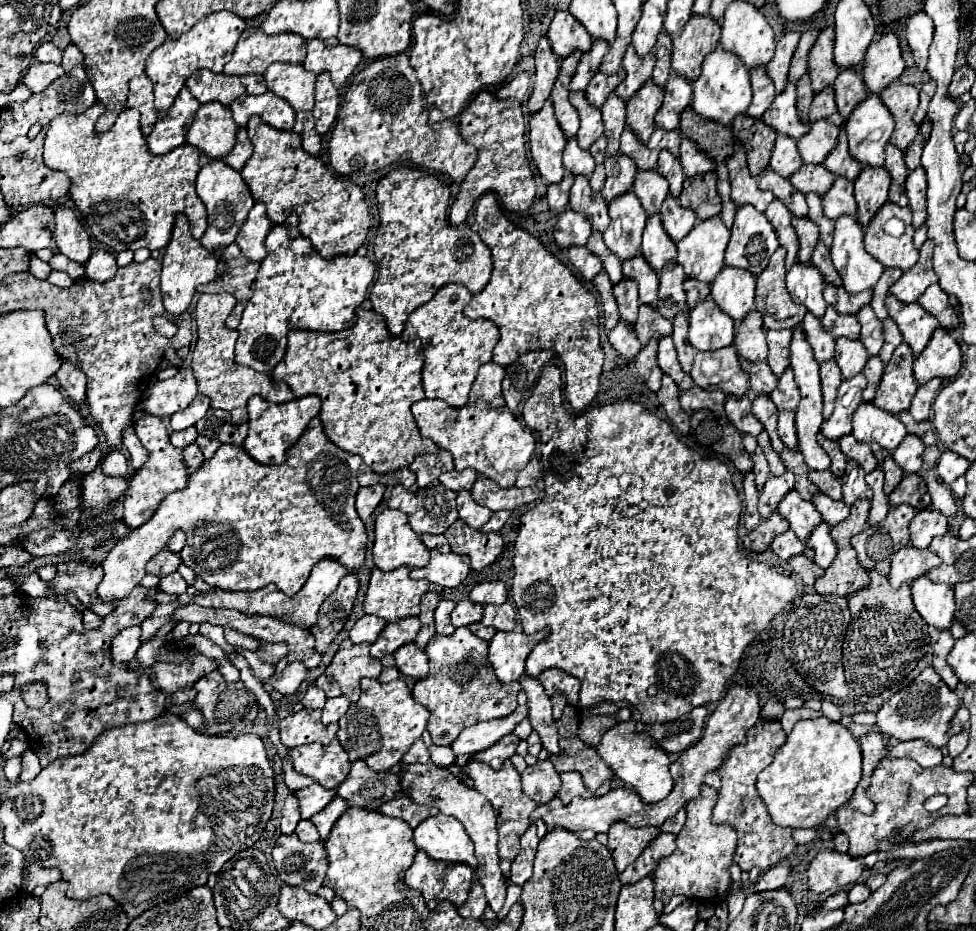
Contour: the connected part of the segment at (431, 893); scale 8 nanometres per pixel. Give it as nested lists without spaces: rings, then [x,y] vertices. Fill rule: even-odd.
[[[418,852],[404,880],[410,888],[422,892],[426,906],[432,910],[440,900],[448,900],[456,908],[464,906],[470,896],[472,876],[474,870],[468,864],[438,862],[426,852]]]

